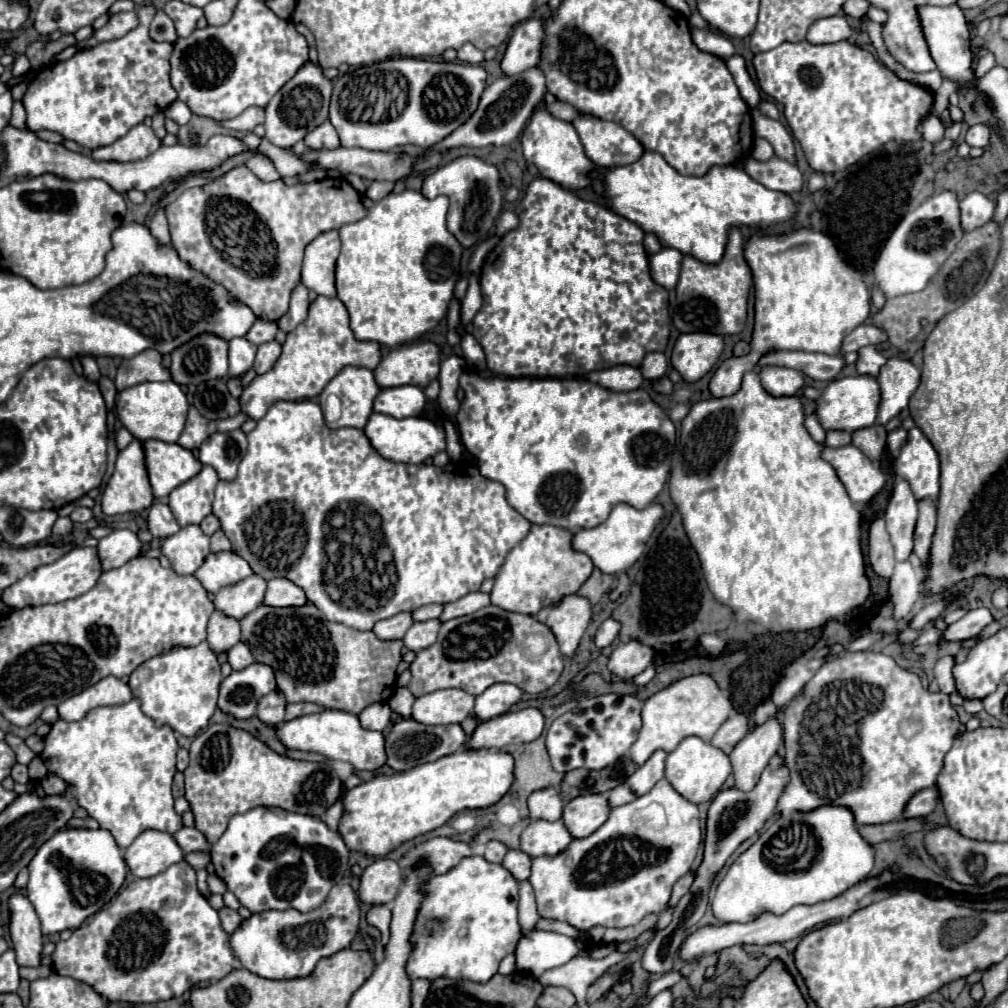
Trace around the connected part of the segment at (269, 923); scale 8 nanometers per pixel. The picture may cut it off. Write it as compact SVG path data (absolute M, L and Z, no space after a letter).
M337 883L329 891L327 899L309 913L285 909L285 911L263 911L251 915L249 919L243 919L241 925L231 933L229 945L247 971L265 979L295 979L307 977L315 969L319 959L331 957L333 953L349 947L357 931L359 931L357 893L349 887L349 883Z

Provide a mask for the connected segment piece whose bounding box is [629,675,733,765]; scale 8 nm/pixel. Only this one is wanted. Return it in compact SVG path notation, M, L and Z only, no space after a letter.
M691 675L679 679L663 691L651 695L643 705L643 727L639 731L639 739L629 749L629 757L637 765L643 765L653 755L653 751L663 749L665 753L671 753L689 735L695 735L703 741L711 741L713 733L727 721L733 709L731 701L719 695L721 691L709 675Z

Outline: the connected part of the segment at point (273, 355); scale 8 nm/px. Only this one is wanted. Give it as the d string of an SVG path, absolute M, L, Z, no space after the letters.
M271 341L271 343L265 343L265 345L259 345L259 351L257 351L257 359L255 359L255 373L257 375L263 375L267 371L273 369L273 365L277 363L281 355L281 345L277 341Z

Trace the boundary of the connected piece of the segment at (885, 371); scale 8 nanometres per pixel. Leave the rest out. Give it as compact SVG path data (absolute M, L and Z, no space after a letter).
M893 357L885 363L877 379L881 389L881 401L875 425L885 425L909 405L909 399L915 393L919 379L921 373L909 359Z

